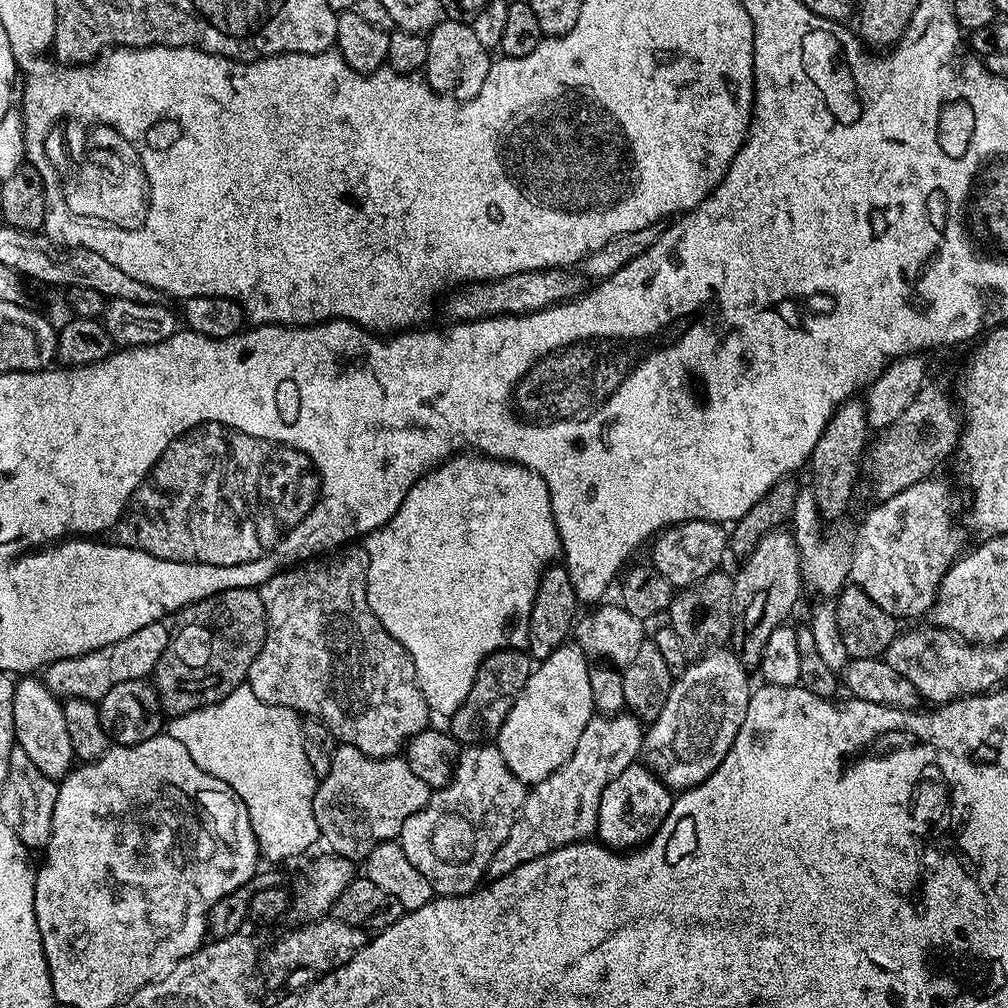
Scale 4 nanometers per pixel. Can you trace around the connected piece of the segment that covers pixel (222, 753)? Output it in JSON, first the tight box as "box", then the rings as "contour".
{"box":[166,682,320,861],"contour":[[[247,682],[239,684],[229,696],[222,698],[218,703],[211,704],[205,708],[194,710],[190,714],[182,714],[181,716],[171,717],[166,724],[167,735],[173,736],[178,742],[182,742],[182,746],[186,746],[186,751],[190,754],[190,758],[194,758],[194,762],[208,776],[218,778],[222,782],[226,782],[228,789],[232,791],[236,797],[244,803],[248,811],[248,817],[252,823],[252,829],[256,835],[256,840],[260,844],[260,854],[265,861],[268,860],[292,860],[295,856],[300,856],[312,843],[320,840],[320,831],[318,830],[318,822],[314,818],[314,794],[316,793],[316,785],[318,778],[310,770],[310,762],[306,759],[306,750],[302,742],[302,716],[293,708],[286,706],[274,706],[262,702],[262,698],[258,698],[258,694],[254,694],[254,690]]]}

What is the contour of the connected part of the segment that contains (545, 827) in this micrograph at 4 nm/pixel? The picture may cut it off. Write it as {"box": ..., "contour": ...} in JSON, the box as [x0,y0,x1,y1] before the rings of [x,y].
{"box":[487,714,646,878],"contour":[[[631,714],[619,716],[593,715],[592,721],[582,730],[582,738],[578,738],[578,746],[574,746],[574,754],[550,778],[531,785],[530,791],[524,797],[524,804],[520,813],[516,815],[514,826],[510,826],[510,834],[506,834],[506,842],[498,846],[494,858],[490,862],[487,875],[495,878],[510,874],[518,866],[530,862],[534,858],[542,858],[542,854],[550,854],[567,844],[578,844],[596,836],[596,823],[598,822],[598,806],[602,802],[602,790],[622,770],[626,770],[632,764],[637,763],[644,746],[644,734],[646,728],[641,721]]]}

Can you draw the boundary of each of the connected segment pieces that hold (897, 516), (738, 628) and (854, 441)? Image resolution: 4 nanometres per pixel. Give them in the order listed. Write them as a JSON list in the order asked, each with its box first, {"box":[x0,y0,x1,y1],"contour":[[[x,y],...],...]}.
[{"box":[851,479,964,621],"contour":[[[936,479],[914,482],[914,486],[906,486],[902,494],[894,494],[894,498],[873,503],[873,508],[865,514],[860,524],[860,533],[854,539],[851,583],[861,588],[873,602],[878,602],[886,614],[901,621],[912,620],[923,612],[925,615],[926,608],[920,605],[920,596],[925,600],[925,605],[935,604],[936,591],[940,588],[942,578],[962,552],[960,543],[964,536],[952,529],[952,488],[946,481]]]},{"box":[731,530,802,670],"contour":[[[773,530],[767,532],[754,546],[754,550],[743,557],[740,573],[735,573],[732,581],[732,638],[731,647],[740,660],[742,667],[756,670],[760,667],[760,659],[766,650],[766,642],[770,642],[770,634],[778,630],[785,623],[784,620],[792,612],[792,607],[800,600],[800,588],[802,592],[802,581],[800,578],[800,551],[796,545],[795,535],[788,530]]]},{"box":[810,398,870,521],"contour":[[[849,398],[837,404],[830,422],[826,422],[826,430],[822,430],[822,438],[818,438],[818,446],[814,446],[812,451],[810,492],[816,498],[816,511],[825,521],[843,518],[848,499],[852,496],[852,487],[856,484],[856,472],[858,476],[861,471],[866,445],[870,440],[865,405],[865,401],[860,398]]]}]

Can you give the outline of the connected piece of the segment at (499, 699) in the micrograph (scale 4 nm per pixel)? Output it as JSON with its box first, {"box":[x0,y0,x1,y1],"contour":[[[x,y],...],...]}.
{"box":[450,648,534,746],"contour":[[[503,648],[500,652],[491,652],[478,666],[474,674],[474,686],[470,686],[466,702],[462,702],[460,709],[450,717],[450,731],[456,743],[479,746],[495,741],[502,730],[502,722],[506,722],[506,714],[510,714],[518,694],[522,694],[526,682],[532,676],[533,667],[534,661],[527,651]]]}

